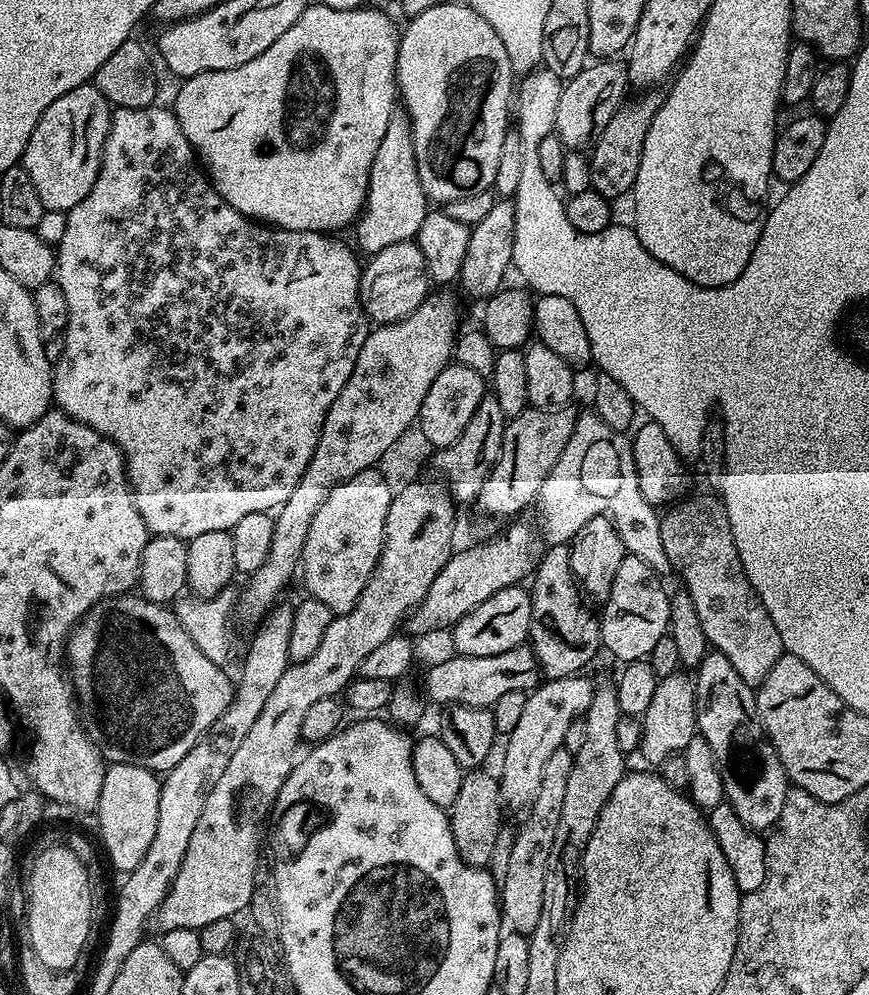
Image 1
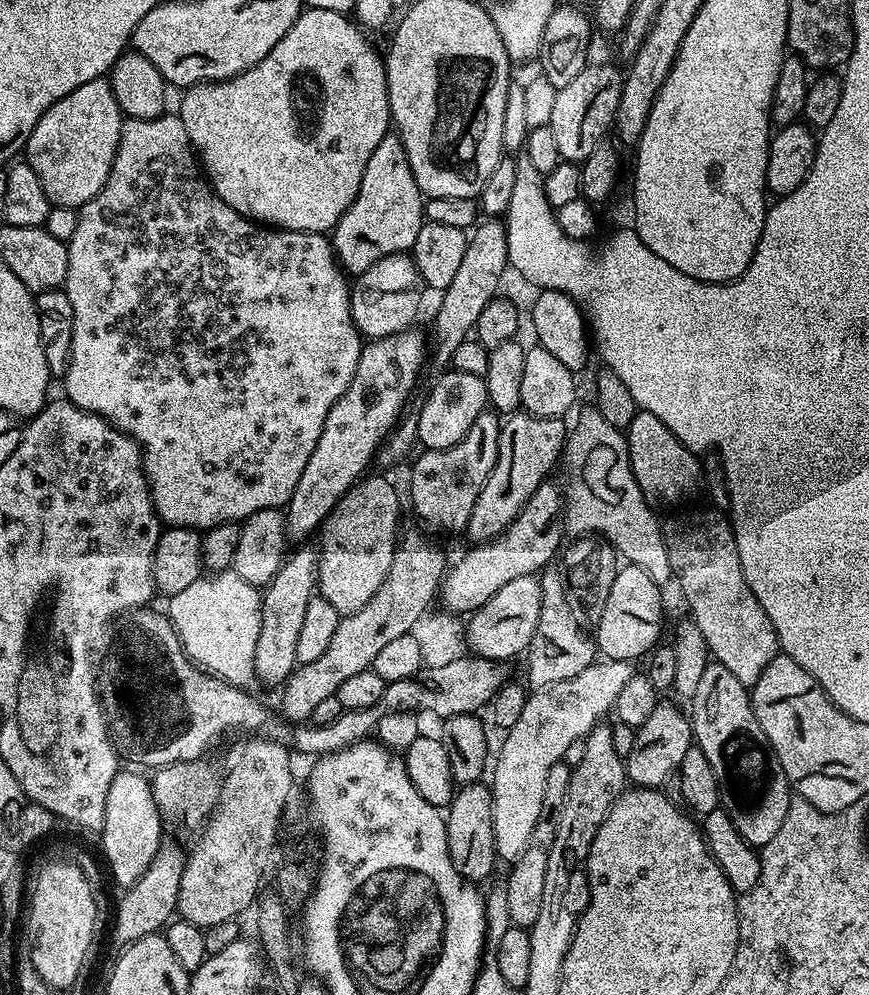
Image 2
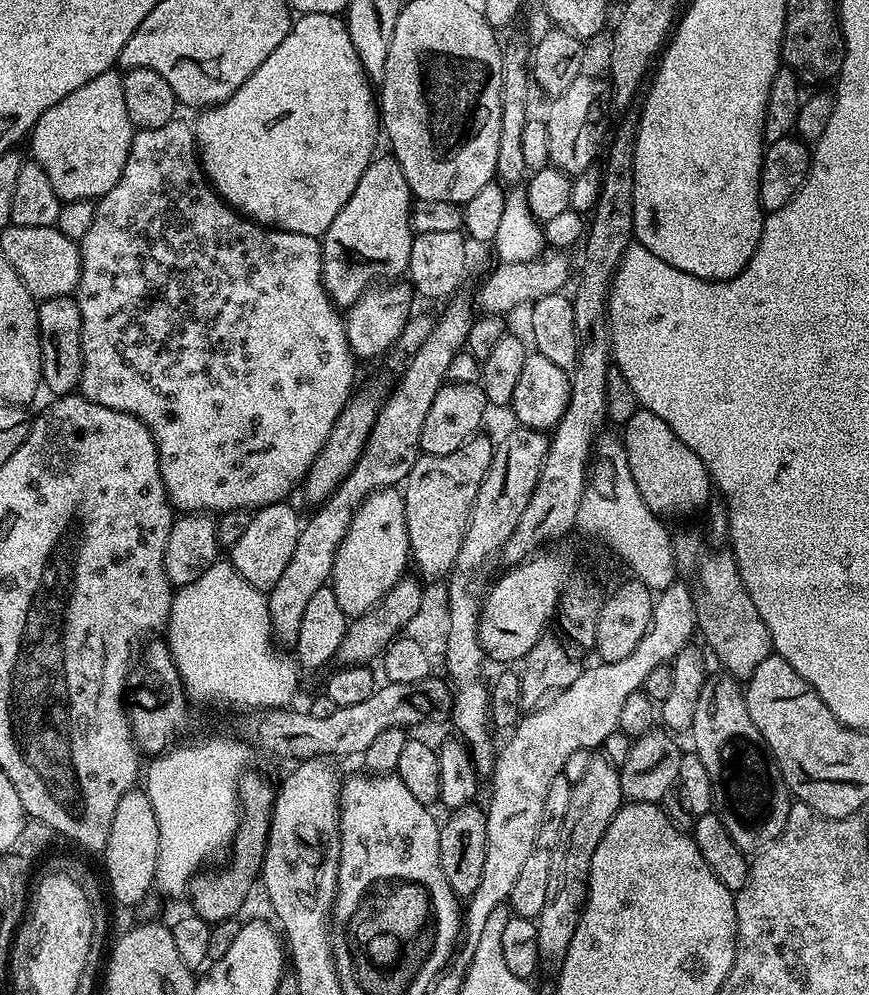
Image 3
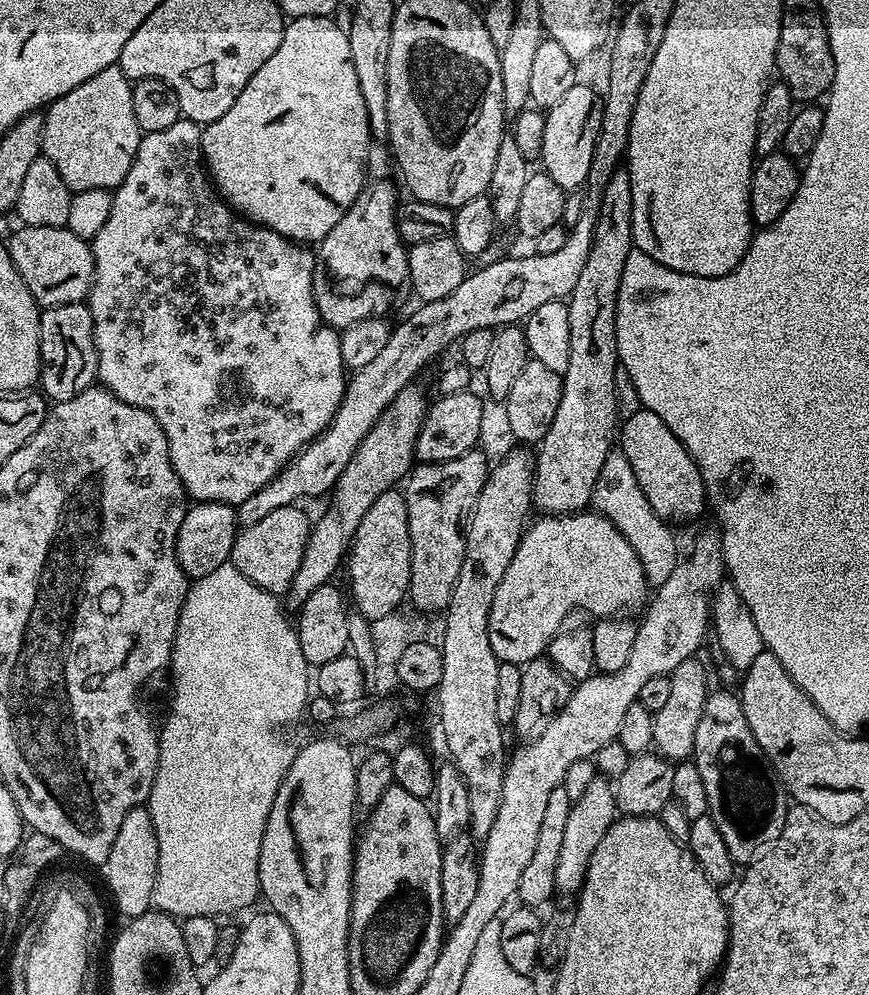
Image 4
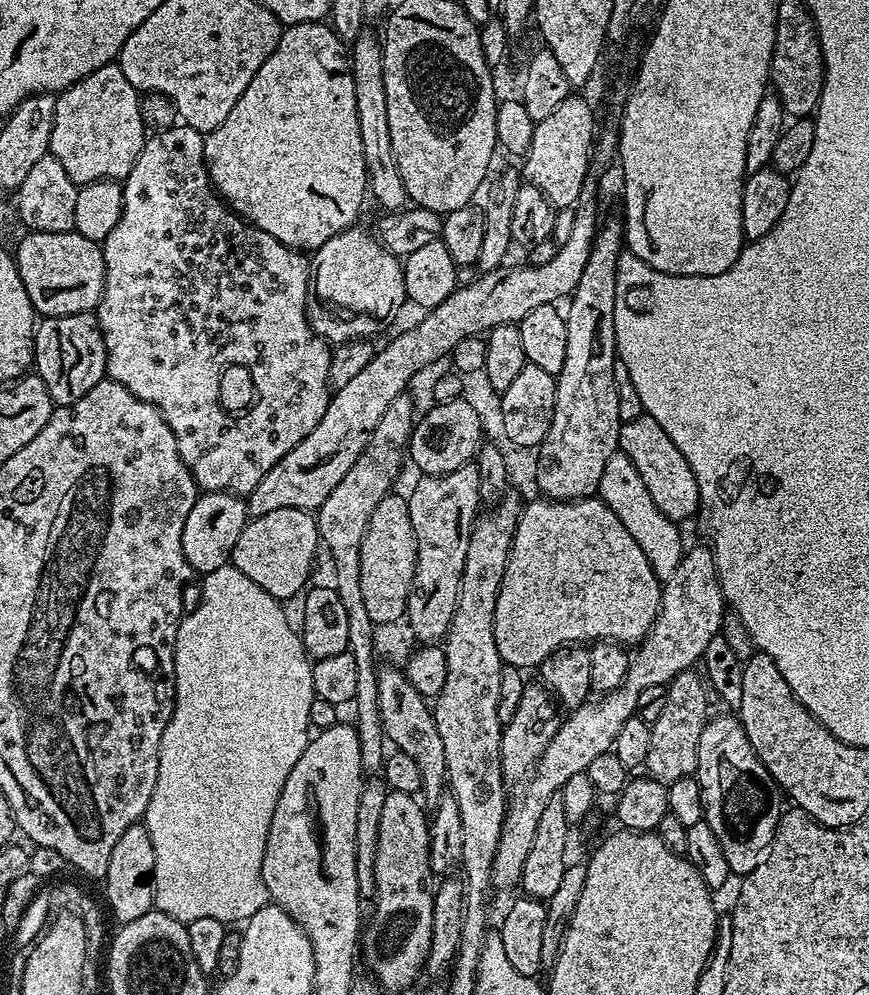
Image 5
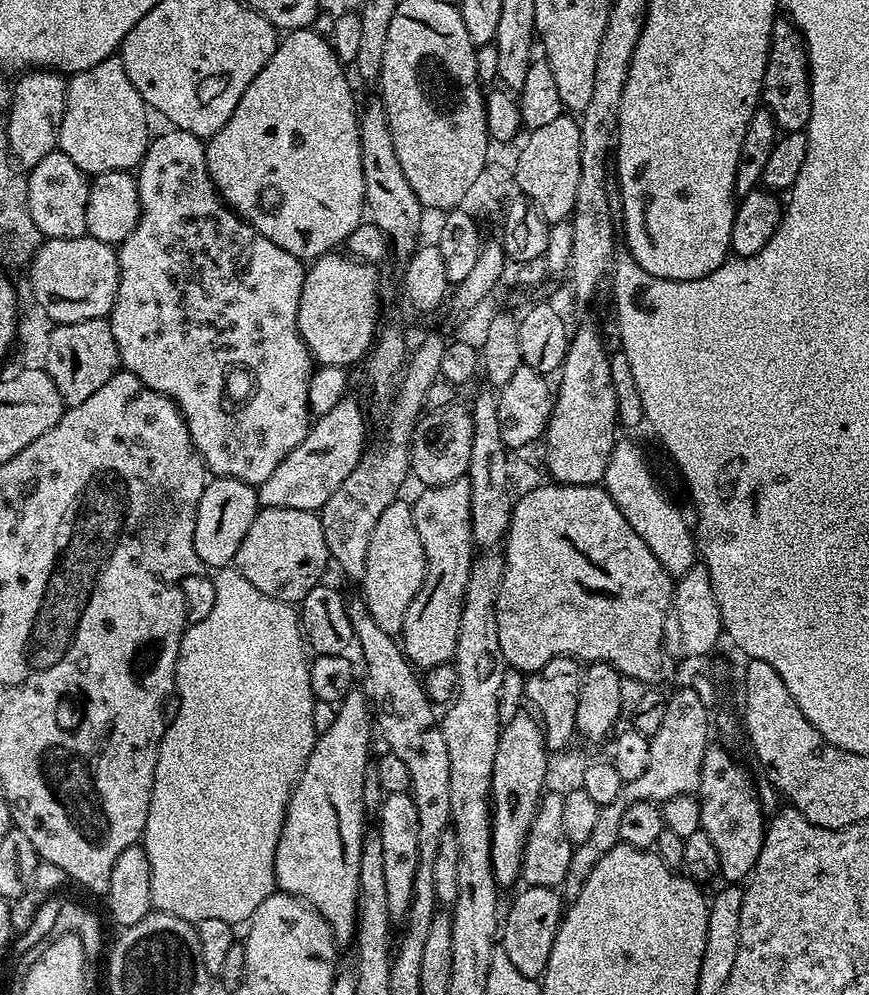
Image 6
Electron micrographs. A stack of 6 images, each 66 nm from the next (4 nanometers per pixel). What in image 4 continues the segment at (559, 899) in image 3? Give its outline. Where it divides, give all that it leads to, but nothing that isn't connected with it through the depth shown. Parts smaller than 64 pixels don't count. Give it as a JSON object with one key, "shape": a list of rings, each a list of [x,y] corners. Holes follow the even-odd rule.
{"shape":[[[596,778],[582,793],[582,798],[572,801],[570,818],[566,818],[566,831],[562,838],[562,847],[558,853],[558,867],[554,874],[557,893],[579,893],[594,850],[598,850],[598,842],[610,830],[610,826],[618,819],[616,811],[616,793],[613,785],[603,778]]]}

